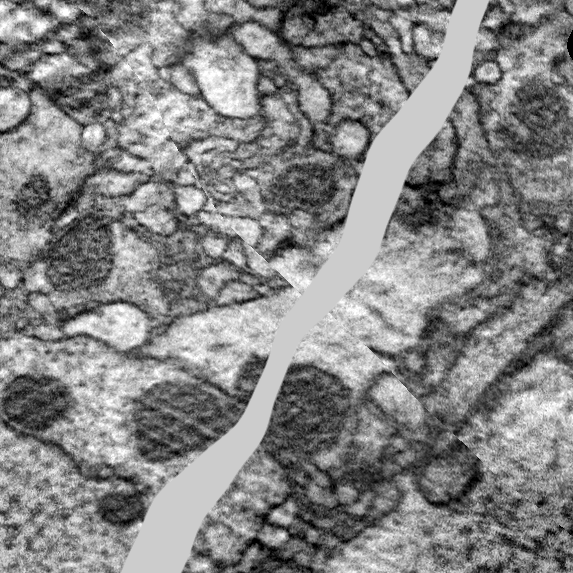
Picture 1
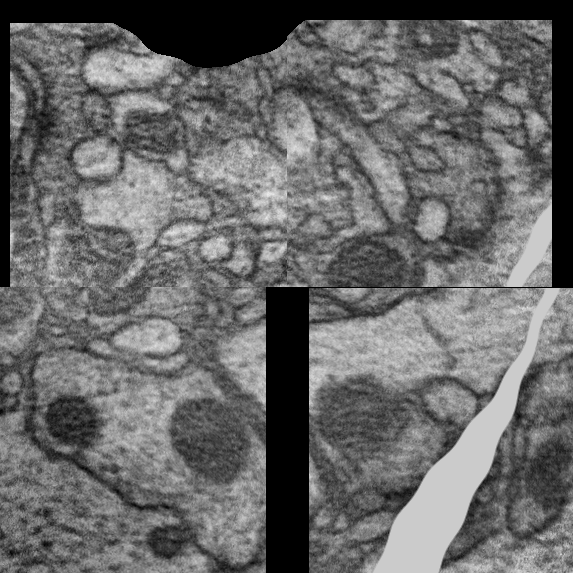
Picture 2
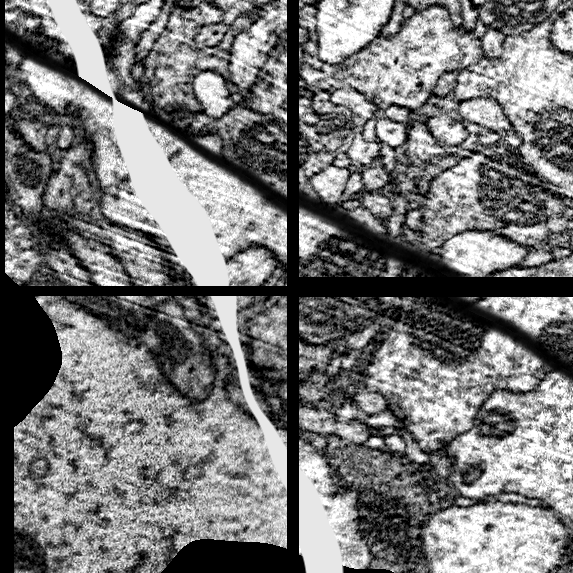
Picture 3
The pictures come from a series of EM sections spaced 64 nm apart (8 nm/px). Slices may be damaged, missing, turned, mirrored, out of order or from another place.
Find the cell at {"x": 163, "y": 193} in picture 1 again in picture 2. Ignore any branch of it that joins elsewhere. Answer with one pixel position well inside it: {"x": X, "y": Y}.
{"x": 218, "y": 247}

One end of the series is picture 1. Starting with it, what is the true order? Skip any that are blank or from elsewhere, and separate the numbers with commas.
1, 3, 2

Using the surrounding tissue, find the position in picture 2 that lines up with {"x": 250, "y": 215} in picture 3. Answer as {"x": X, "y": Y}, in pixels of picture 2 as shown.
{"x": 461, "y": 354}

